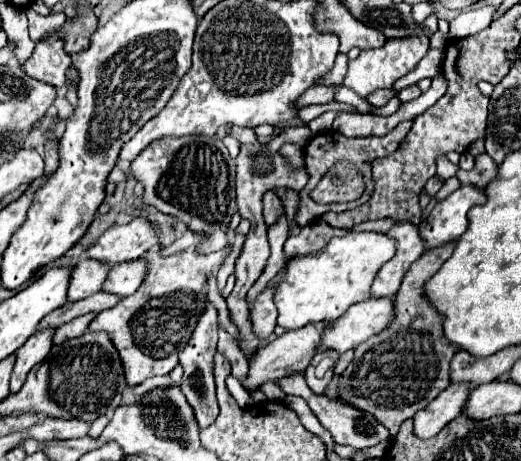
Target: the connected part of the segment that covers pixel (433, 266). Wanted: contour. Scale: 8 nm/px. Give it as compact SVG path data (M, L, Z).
M456 241L444 243L436 249L428 249L404 275L402 287L394 297L396 321L384 333L370 337L354 349L354 361L342 373L340 399L356 405L358 409L370 411L380 419L392 433L398 433L402 421L414 417L420 409L448 387L448 365L454 357L456 345L444 337L444 315L428 301L424 293L426 281L440 269L440 265L452 255Z

